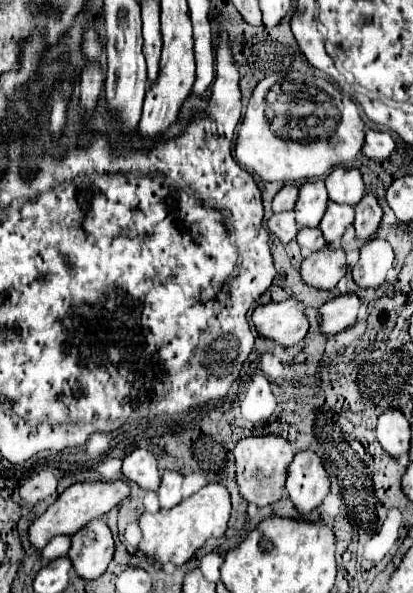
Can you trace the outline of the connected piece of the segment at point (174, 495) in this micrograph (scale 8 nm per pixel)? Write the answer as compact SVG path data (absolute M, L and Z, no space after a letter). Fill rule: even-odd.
M164 470L162 484L160 484L160 490L158 490L162 508L172 508L182 500L182 482L184 482L184 476L180 472Z

